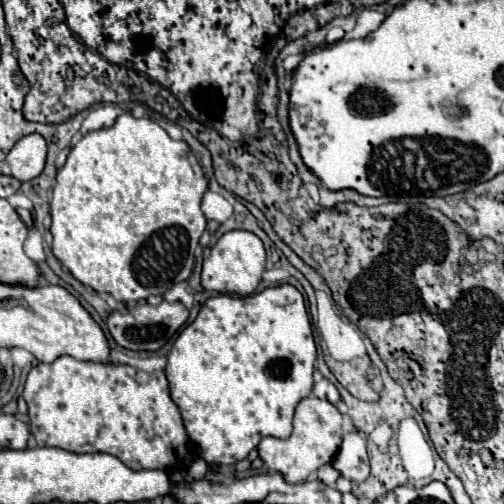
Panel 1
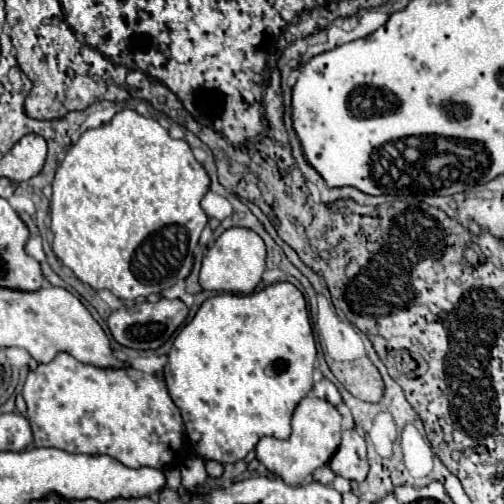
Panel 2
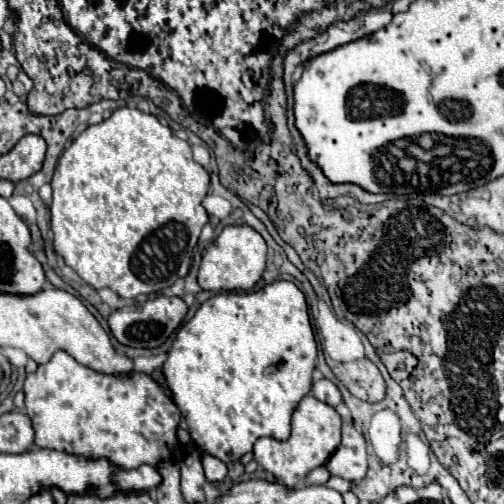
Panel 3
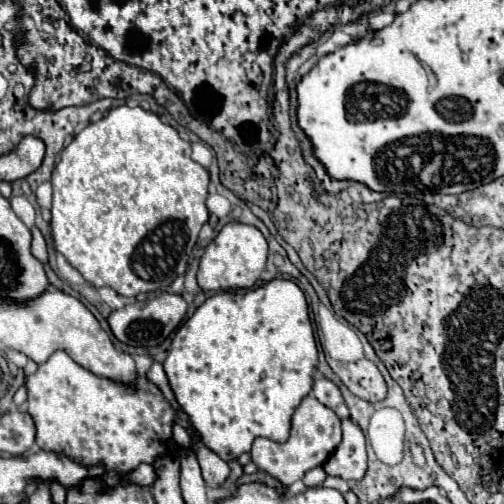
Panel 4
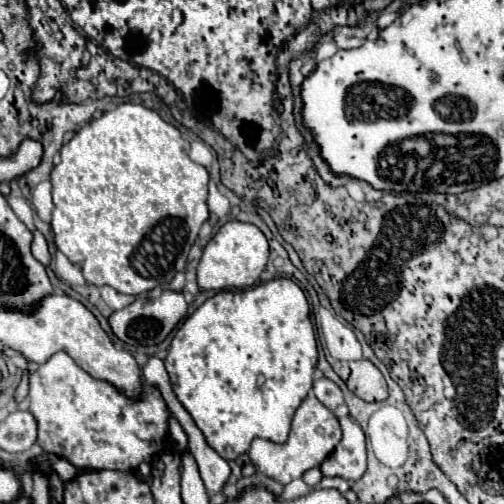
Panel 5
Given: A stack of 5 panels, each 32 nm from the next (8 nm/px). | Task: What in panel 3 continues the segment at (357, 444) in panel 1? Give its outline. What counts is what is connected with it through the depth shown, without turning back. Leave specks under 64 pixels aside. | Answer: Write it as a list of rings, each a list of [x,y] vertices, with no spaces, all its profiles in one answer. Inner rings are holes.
[[[352,424],[342,426],[342,442],[336,448],[336,452],[330,456],[330,460],[326,462],[326,468],[334,476],[340,476],[350,482],[364,480],[368,470],[366,440],[356,426]]]

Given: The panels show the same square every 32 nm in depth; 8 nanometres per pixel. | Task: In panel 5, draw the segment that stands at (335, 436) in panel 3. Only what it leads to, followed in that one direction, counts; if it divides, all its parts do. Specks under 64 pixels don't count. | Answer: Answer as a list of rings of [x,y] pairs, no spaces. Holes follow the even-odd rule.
[[[310,392],[302,400],[300,408],[292,418],[292,430],[288,440],[284,444],[276,444],[264,438],[254,438],[248,456],[262,474],[278,480],[280,484],[288,484],[296,478],[302,478],[306,470],[320,466],[332,454],[332,448],[336,448],[336,444],[340,442],[340,436],[342,436],[340,422],[334,416],[334,412],[328,410],[324,404],[320,404],[318,398]]]

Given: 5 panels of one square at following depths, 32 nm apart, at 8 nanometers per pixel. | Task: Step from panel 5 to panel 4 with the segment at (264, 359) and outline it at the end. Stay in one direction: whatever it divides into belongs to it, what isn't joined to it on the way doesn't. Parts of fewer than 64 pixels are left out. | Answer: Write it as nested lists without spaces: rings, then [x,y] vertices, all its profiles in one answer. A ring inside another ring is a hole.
[[[276,278],[256,290],[220,292],[208,298],[176,332],[168,358],[164,360],[164,372],[176,402],[188,416],[200,442],[224,462],[232,462],[240,454],[250,452],[258,436],[276,442],[288,440],[290,418],[300,400],[312,390],[316,362],[316,340],[304,292],[292,280]]]

